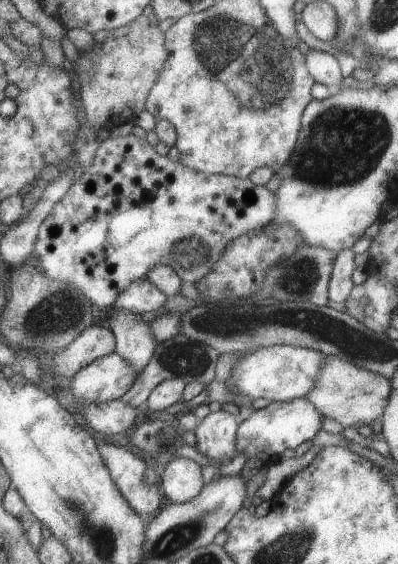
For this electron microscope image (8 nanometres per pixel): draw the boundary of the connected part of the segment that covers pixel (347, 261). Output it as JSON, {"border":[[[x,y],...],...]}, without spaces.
{"border":[[[351,248],[336,252],[328,281],[328,299],[335,303],[343,302],[354,286],[351,283],[351,272],[356,268],[354,257]]]}

